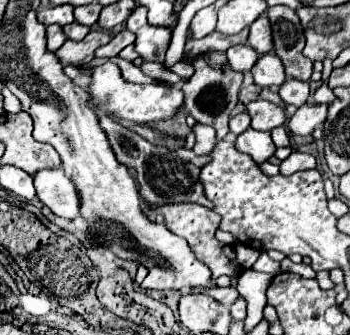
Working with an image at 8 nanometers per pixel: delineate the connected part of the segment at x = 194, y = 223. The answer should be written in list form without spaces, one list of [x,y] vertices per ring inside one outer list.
[[[166,204],[166,206],[160,206],[156,210],[160,210],[164,214],[164,222],[166,222],[168,230],[178,234],[180,238],[184,238],[190,244],[192,252],[198,256],[198,260],[208,264],[208,268],[212,270],[212,280],[216,280],[218,276],[232,278],[240,272],[240,264],[236,262],[230,246],[216,240],[216,230],[218,230],[218,224],[222,218],[214,210],[198,206],[198,204]]]

